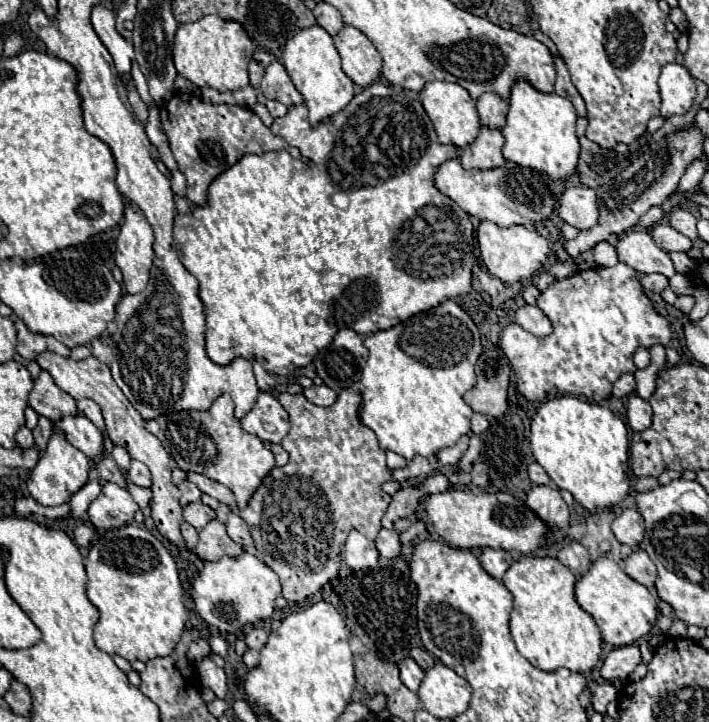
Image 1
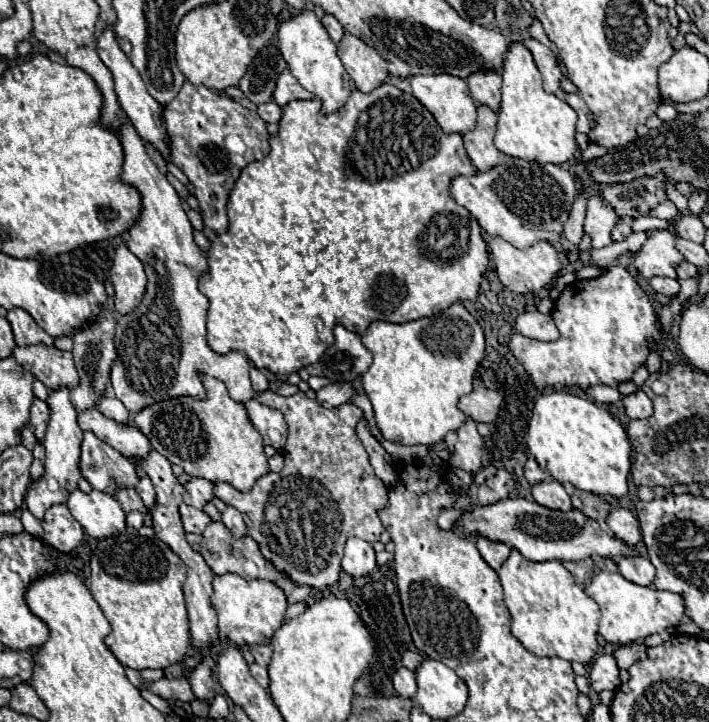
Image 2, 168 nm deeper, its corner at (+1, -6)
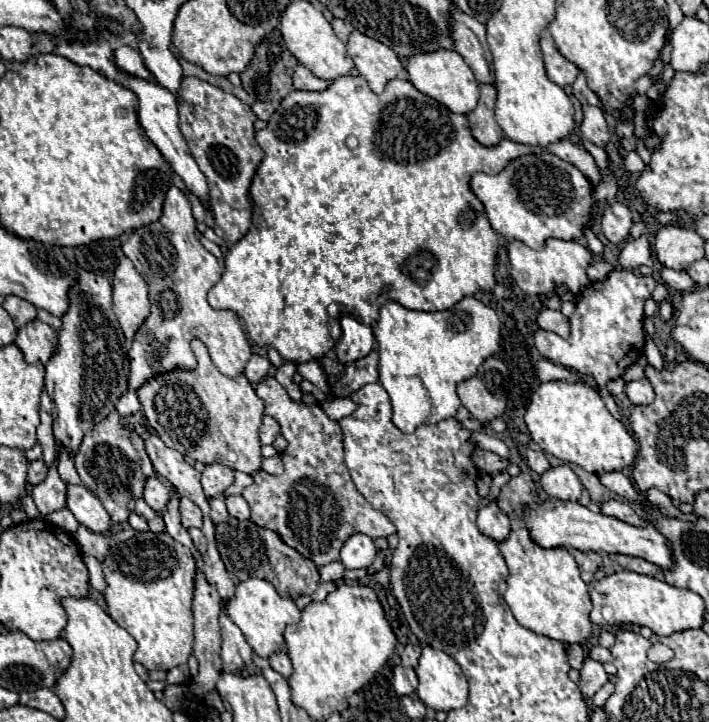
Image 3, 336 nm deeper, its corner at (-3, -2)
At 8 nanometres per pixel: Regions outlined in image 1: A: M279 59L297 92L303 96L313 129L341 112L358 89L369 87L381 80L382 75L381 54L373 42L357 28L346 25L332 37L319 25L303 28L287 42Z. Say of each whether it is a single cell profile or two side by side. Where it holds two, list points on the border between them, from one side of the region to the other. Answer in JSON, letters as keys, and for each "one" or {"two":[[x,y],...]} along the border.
{"A":{"two":[[332,37],[334,47],[338,51],[341,60],[342,71],[358,88]]}}

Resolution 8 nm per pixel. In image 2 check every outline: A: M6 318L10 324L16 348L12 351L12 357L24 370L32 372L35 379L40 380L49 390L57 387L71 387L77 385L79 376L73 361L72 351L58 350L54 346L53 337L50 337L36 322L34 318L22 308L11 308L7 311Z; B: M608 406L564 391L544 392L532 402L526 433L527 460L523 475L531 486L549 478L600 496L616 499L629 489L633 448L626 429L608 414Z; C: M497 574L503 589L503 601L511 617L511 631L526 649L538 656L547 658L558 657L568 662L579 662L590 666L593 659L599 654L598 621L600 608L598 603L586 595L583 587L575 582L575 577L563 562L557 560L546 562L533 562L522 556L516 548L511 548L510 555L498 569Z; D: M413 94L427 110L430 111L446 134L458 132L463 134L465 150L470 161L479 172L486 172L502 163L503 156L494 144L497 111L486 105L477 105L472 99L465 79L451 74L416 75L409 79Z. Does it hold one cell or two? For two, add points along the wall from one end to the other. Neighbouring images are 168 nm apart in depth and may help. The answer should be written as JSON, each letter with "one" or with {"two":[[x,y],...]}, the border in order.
{"A":{"two":[[16,345],[45,343],[53,346]]},"B":{"two":[[528,454],[539,465],[548,476]]},"C":"one","D":{"two":[[477,105],[475,124],[463,135]]}}

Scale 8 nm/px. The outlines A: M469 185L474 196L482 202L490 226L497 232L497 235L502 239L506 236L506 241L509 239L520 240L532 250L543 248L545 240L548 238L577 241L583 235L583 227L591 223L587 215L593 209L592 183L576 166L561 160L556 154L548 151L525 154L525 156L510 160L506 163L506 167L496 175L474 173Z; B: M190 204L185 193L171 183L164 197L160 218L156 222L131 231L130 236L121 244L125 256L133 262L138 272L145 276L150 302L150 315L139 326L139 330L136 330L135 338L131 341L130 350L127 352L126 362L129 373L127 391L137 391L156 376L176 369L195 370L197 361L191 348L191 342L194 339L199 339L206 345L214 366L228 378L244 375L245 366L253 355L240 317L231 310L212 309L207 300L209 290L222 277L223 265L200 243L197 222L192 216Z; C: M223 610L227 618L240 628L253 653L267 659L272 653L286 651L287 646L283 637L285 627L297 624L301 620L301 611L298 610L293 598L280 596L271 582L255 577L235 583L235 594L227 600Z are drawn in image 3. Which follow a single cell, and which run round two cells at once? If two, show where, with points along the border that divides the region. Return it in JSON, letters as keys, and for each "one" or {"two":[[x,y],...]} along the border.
{"A":"one","B":"one","C":"one"}

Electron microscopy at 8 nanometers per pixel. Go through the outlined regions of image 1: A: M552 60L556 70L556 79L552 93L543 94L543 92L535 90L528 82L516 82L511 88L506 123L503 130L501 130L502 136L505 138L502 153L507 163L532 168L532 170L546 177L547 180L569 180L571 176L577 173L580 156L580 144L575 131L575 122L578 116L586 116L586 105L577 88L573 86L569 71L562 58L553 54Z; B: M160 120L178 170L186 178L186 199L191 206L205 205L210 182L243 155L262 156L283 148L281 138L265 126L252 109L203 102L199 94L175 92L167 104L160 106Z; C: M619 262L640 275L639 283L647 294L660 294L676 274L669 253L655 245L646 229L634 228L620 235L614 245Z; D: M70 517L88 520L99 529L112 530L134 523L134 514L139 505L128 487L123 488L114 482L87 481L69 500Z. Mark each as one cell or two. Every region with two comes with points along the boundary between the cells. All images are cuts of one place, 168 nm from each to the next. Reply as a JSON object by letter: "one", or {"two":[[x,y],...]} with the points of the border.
{"A":{"two":[[552,93],[558,93],[566,97],[578,115]]},"B":"one","C":{"two":[[640,275],[655,272],[664,275],[668,279]]},"D":{"two":[[102,485],[100,492],[88,504],[86,518]]}}

